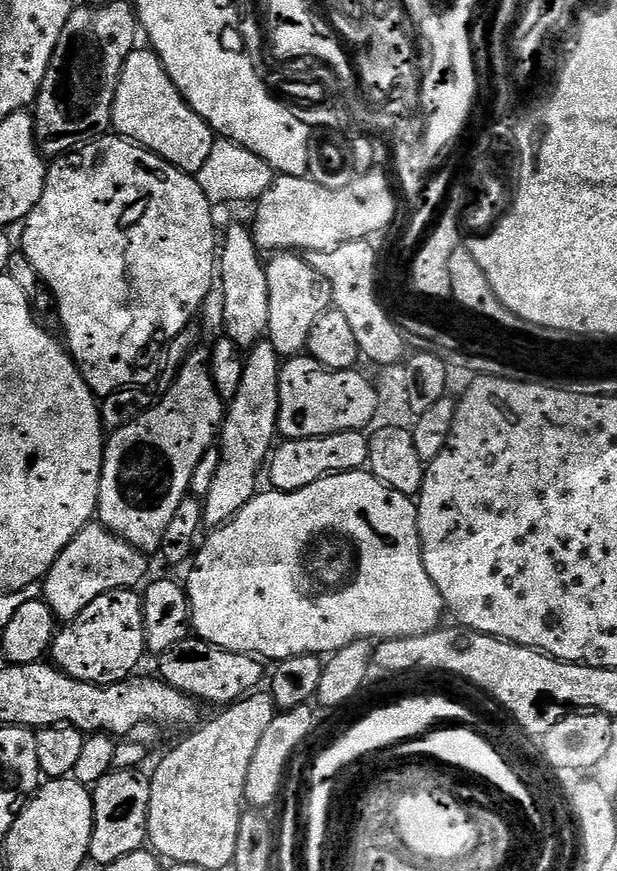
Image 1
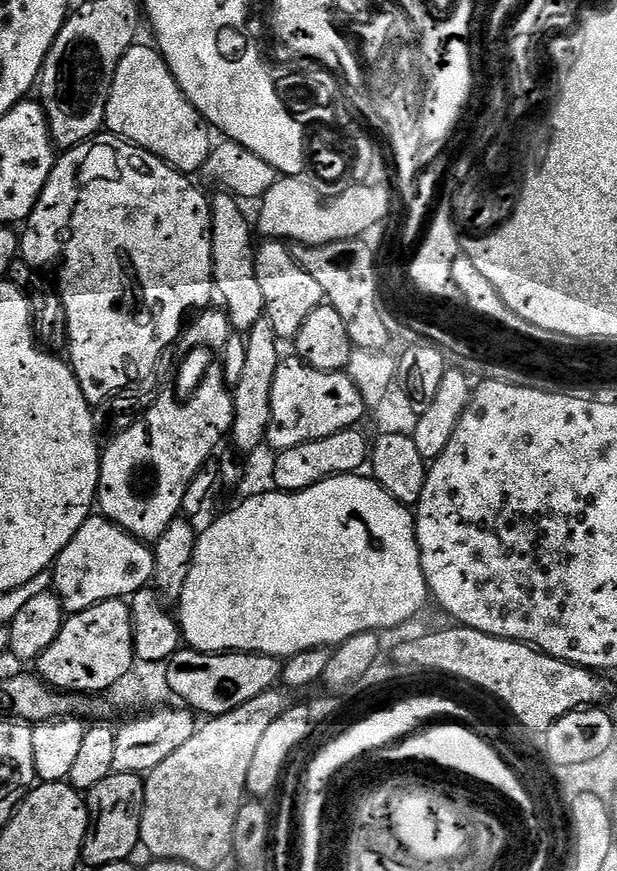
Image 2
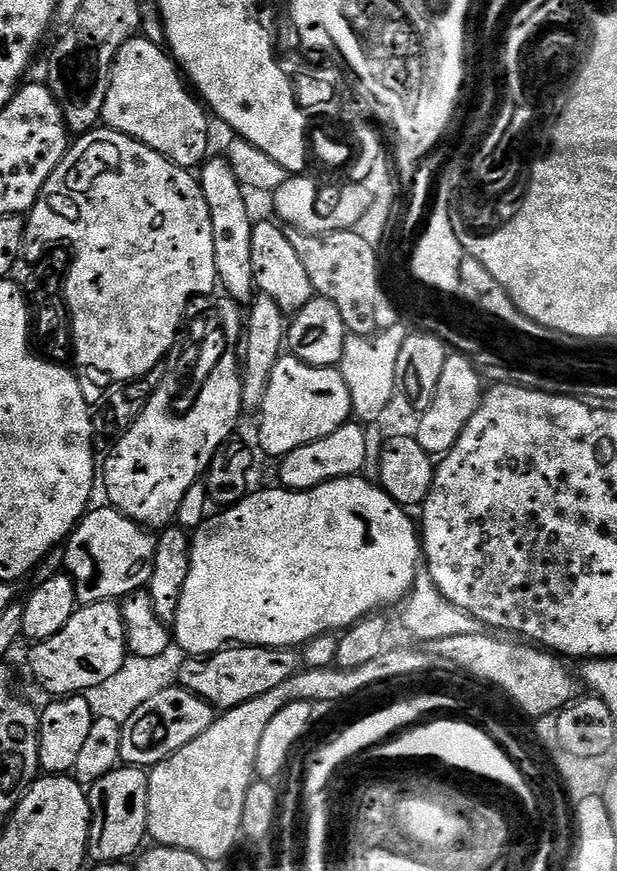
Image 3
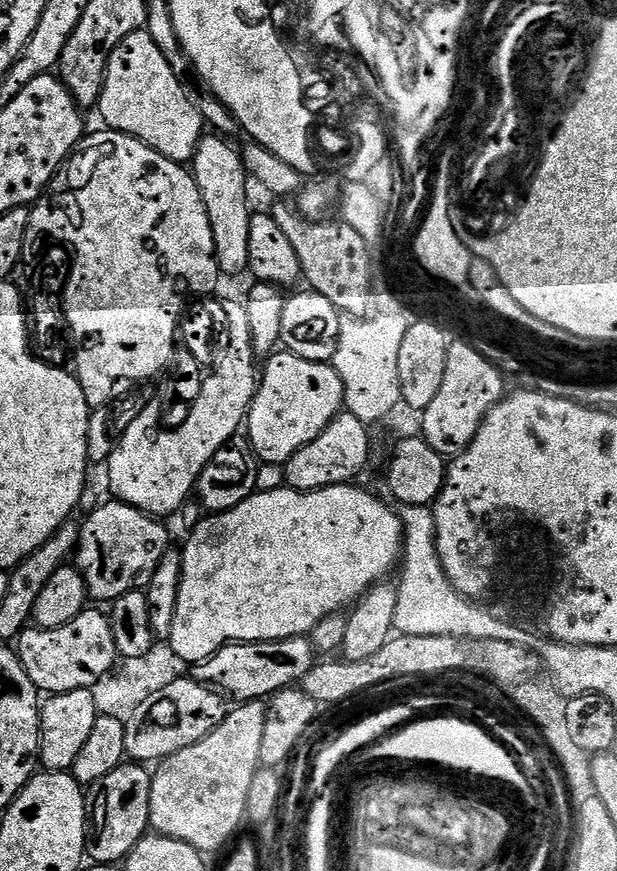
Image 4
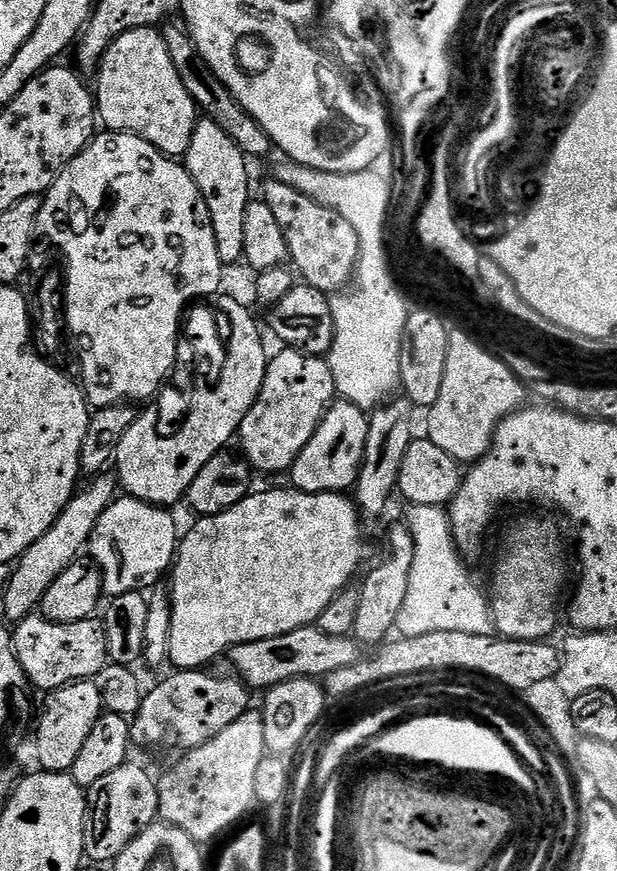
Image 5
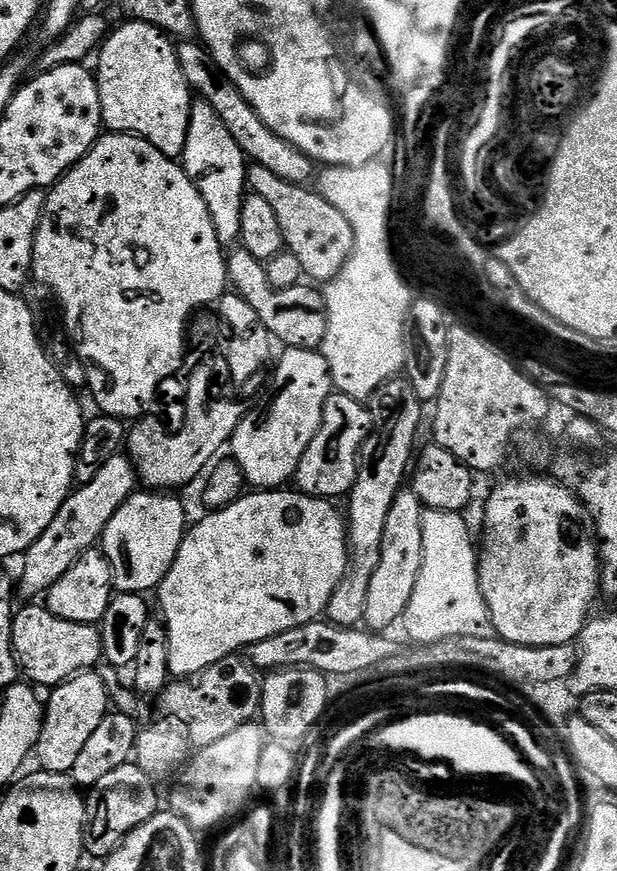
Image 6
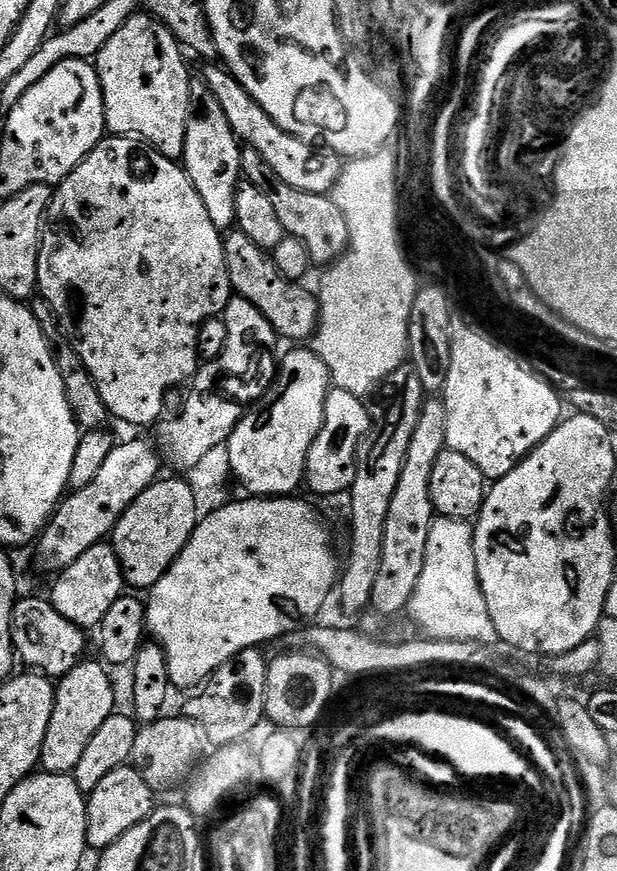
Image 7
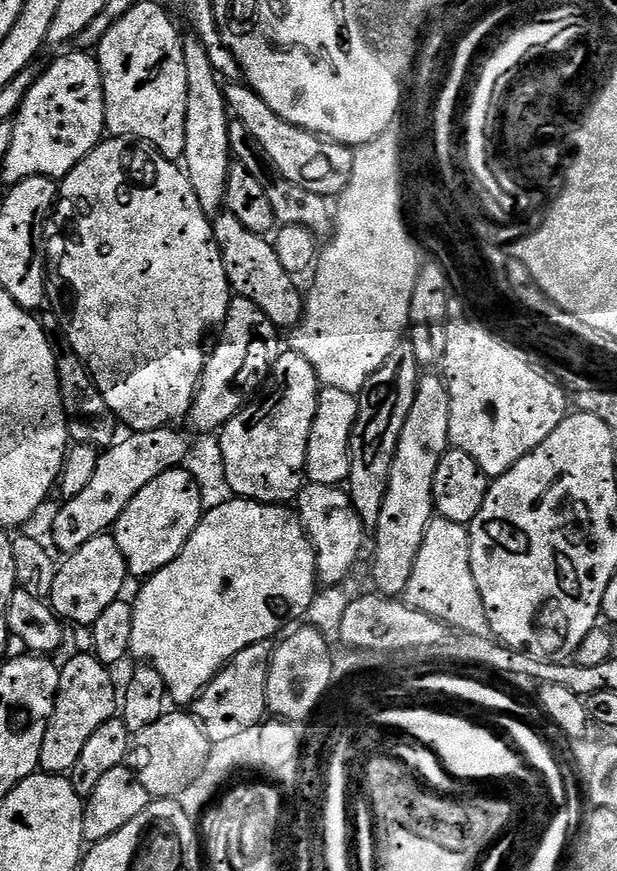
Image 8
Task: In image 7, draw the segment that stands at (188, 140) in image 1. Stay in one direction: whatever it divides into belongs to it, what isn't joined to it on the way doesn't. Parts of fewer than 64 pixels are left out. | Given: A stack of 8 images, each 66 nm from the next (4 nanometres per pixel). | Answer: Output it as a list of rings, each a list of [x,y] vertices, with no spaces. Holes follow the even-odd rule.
[[[151,14],[132,16],[126,22],[126,26],[122,26],[122,30],[118,30],[118,34],[114,34],[114,38],[110,38],[110,42],[106,42],[106,46],[102,46],[102,50],[94,58],[94,67],[96,73],[100,76],[100,85],[104,95],[104,122],[107,131],[111,135],[134,136],[137,140],[142,140],[145,144],[152,145],[157,152],[162,153],[171,160],[179,161],[183,157],[184,147],[186,146],[186,118],[188,117],[188,103],[190,102],[190,73],[188,73],[188,64],[184,61],[183,54],[185,55],[180,41],[176,39],[176,35],[161,20],[157,20]]]

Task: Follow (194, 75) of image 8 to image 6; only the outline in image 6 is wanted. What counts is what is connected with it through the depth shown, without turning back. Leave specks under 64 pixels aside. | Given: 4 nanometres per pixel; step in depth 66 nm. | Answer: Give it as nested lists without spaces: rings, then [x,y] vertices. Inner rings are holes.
[[[199,98],[193,99],[182,167],[184,173],[195,182],[198,194],[202,194],[202,202],[206,202],[210,210],[214,234],[218,234],[224,246],[235,245],[240,239],[242,206],[248,188],[248,166],[244,152],[238,142],[234,142],[230,130],[226,130],[222,118],[218,118],[214,106]]]

